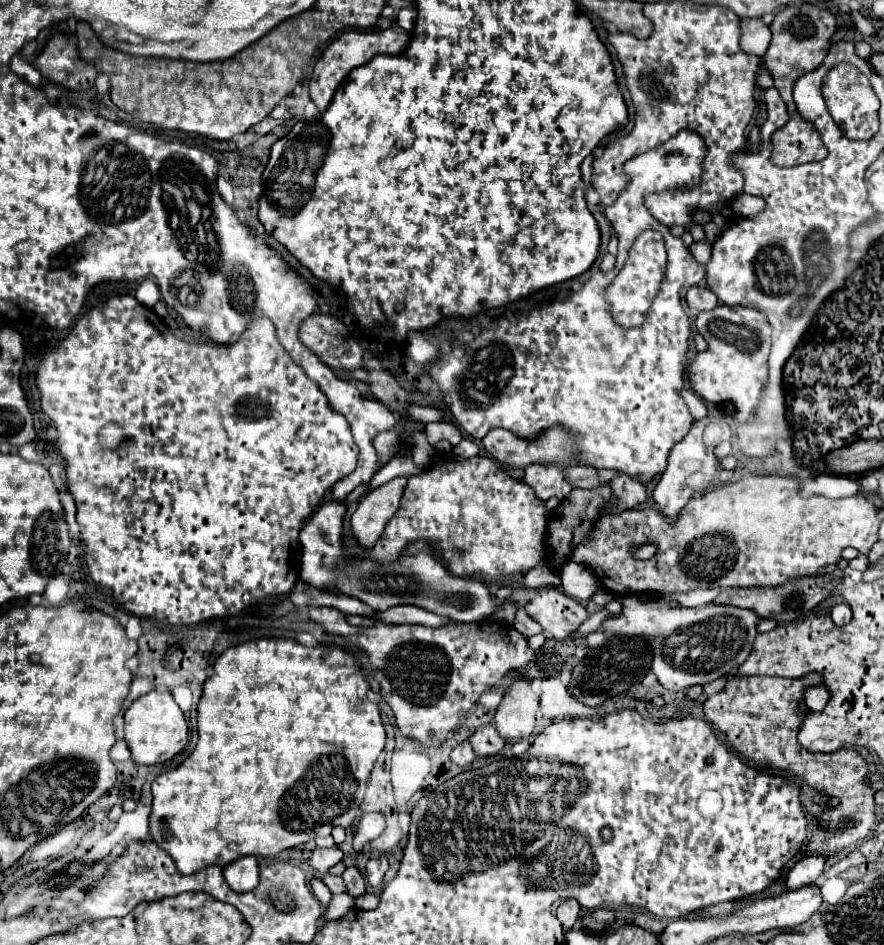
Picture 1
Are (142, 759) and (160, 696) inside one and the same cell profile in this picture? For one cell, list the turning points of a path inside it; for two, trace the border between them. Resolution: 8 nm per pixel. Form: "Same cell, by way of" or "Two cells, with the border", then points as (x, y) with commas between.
Same cell, by way of (135, 744)

